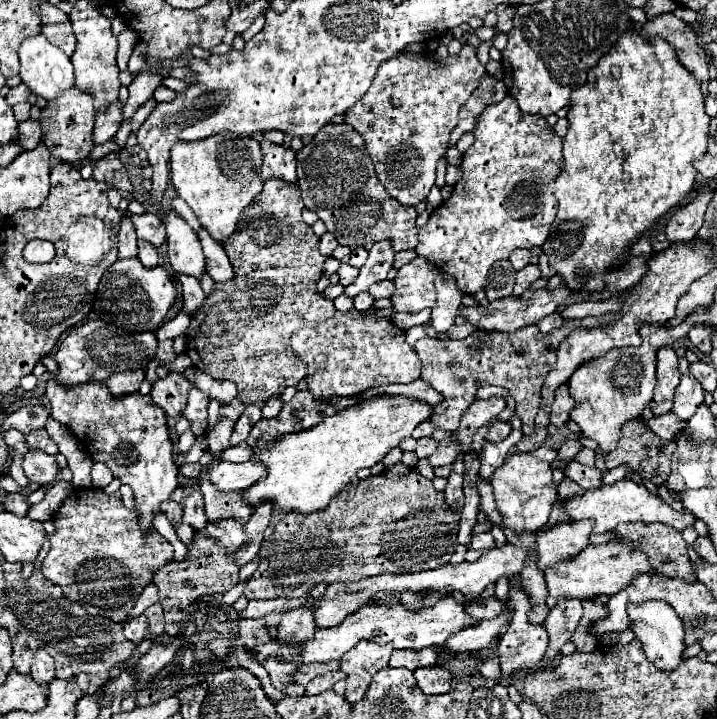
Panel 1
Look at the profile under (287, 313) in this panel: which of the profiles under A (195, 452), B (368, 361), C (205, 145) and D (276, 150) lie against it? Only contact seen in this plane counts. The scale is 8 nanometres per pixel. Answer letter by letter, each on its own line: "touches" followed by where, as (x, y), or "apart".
A: touches (207, 443)
B: touches (313, 323)
C: touches (242, 213)
D: touches (281, 179)

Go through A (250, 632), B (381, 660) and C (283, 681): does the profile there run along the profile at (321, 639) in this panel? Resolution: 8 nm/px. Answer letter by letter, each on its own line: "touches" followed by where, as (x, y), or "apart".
A: touches (262, 643)
B: touches (371, 641)
C: touches (280, 657)

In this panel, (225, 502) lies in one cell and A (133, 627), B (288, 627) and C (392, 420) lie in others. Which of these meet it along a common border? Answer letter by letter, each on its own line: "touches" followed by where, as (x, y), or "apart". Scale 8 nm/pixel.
A: apart
B: apart
C: touches (246, 501)

